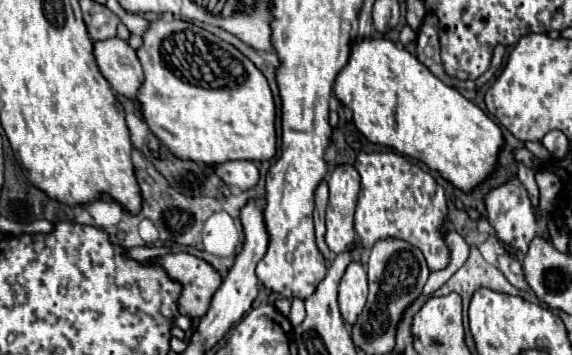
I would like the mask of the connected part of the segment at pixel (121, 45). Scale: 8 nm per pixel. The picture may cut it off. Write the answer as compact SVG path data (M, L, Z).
M119 37L93 41L93 57L111 87L135 103L135 91L139 89L139 81L143 81L143 69L129 43Z

